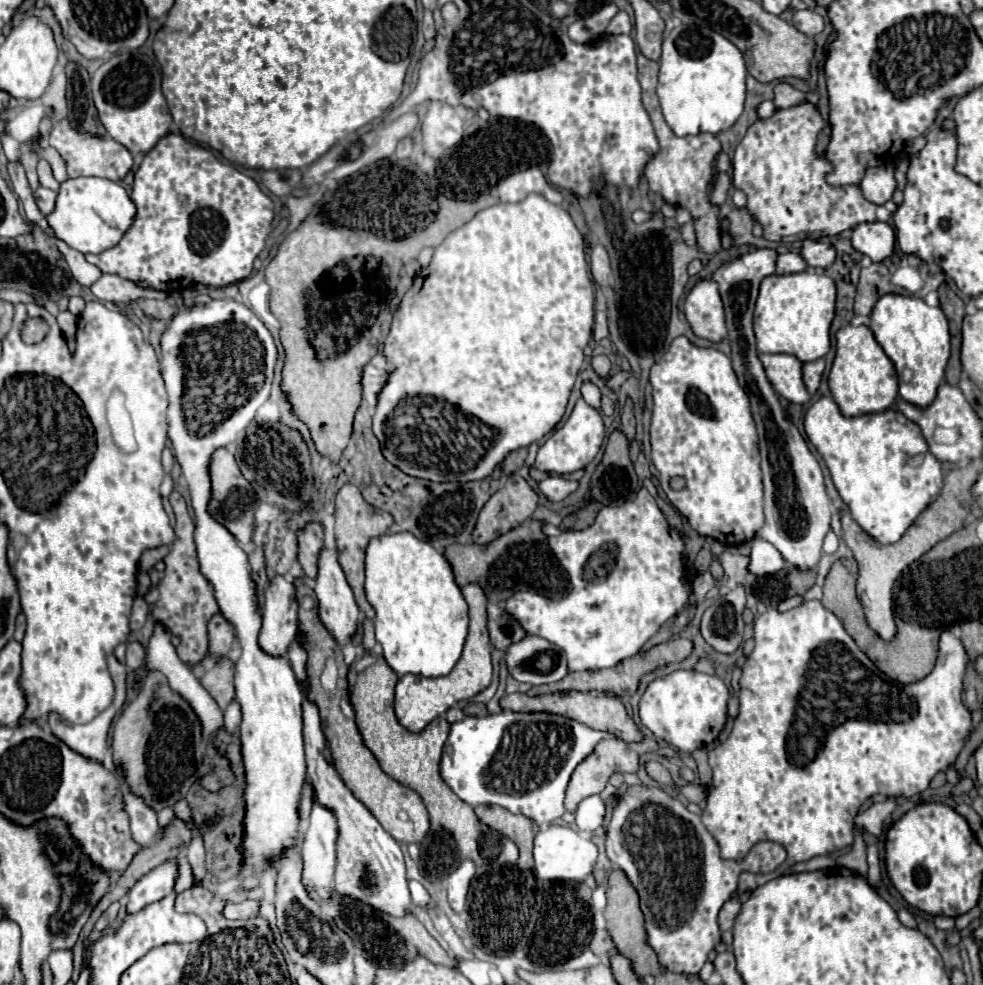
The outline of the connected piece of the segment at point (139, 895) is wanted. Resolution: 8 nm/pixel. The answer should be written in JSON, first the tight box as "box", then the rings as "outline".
{"box":[126,862,178,914],"outline":[[[166,862],[146,876],[142,876],[130,890],[128,890],[128,902],[126,902],[126,912],[134,914],[140,912],[144,906],[162,900],[174,890],[178,878],[178,866],[176,862]]]}

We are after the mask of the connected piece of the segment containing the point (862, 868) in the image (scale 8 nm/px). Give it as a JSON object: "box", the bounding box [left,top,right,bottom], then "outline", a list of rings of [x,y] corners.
{"box":[836,832,868,876],"outline":[[[854,832],[854,844],[852,844],[852,850],[842,854],[840,858],[836,858],[836,864],[838,866],[844,866],[860,876],[866,876],[868,872],[868,864],[866,864],[866,844],[862,840],[862,834]]]}

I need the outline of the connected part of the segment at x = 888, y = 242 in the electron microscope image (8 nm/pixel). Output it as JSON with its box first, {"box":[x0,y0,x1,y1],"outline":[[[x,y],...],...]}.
{"box":[852,222,894,262],"outline":[[[886,222],[860,224],[852,232],[852,246],[872,262],[882,262],[894,252],[894,230]]]}

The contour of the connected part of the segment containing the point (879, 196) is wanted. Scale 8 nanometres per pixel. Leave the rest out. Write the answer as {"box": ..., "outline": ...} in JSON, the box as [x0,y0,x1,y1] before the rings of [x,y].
{"box":[860,166,896,204],"outline":[[[890,166],[868,168],[860,182],[860,190],[872,204],[886,204],[896,190],[894,170]]]}

